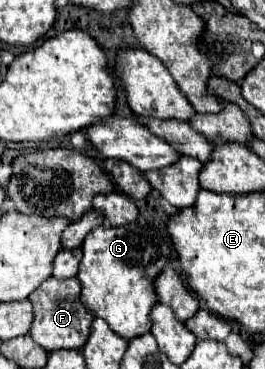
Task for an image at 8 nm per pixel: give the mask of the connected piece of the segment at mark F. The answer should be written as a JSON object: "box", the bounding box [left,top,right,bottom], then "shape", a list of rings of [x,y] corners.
{"box":[28,278,92,352],"shape":[[[48,278],[32,296],[28,296],[34,308],[34,322],[30,326],[30,336],[36,344],[40,344],[46,352],[52,350],[80,350],[84,340],[88,338],[88,328],[92,324],[92,314],[86,312],[84,304],[80,302],[80,282],[76,278],[56,280]]]}

